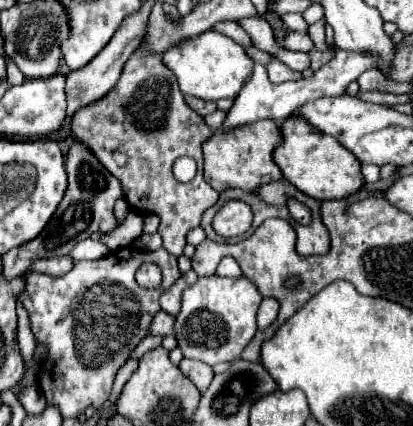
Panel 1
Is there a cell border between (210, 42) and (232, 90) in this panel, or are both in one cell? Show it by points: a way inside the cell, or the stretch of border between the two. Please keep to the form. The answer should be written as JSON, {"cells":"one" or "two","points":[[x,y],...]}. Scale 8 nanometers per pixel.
{"cells":"one","points":[[225,66]]}

